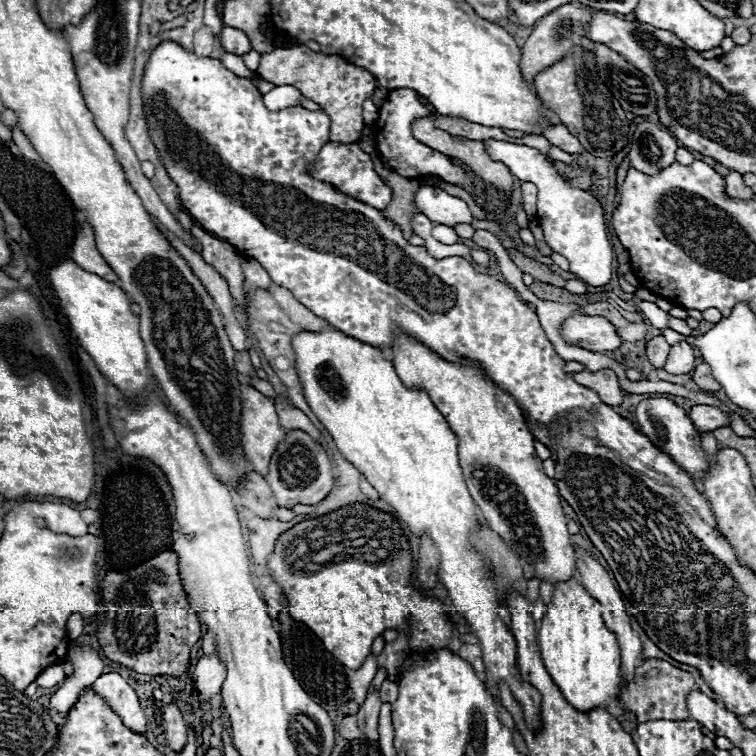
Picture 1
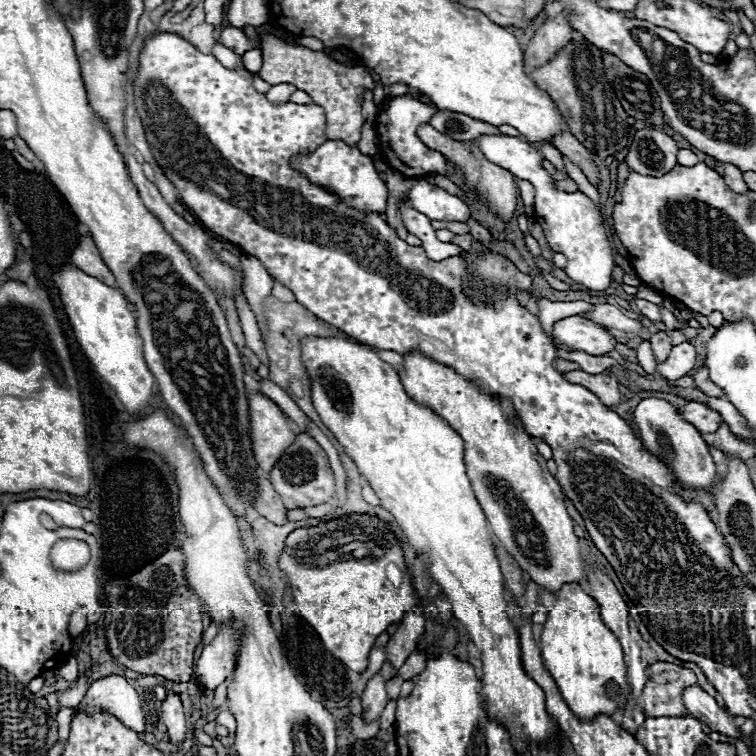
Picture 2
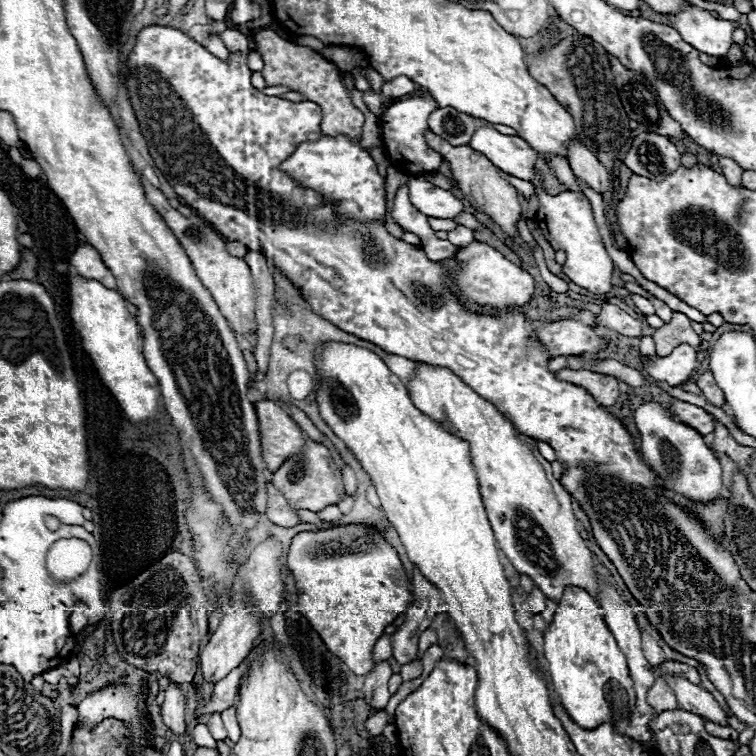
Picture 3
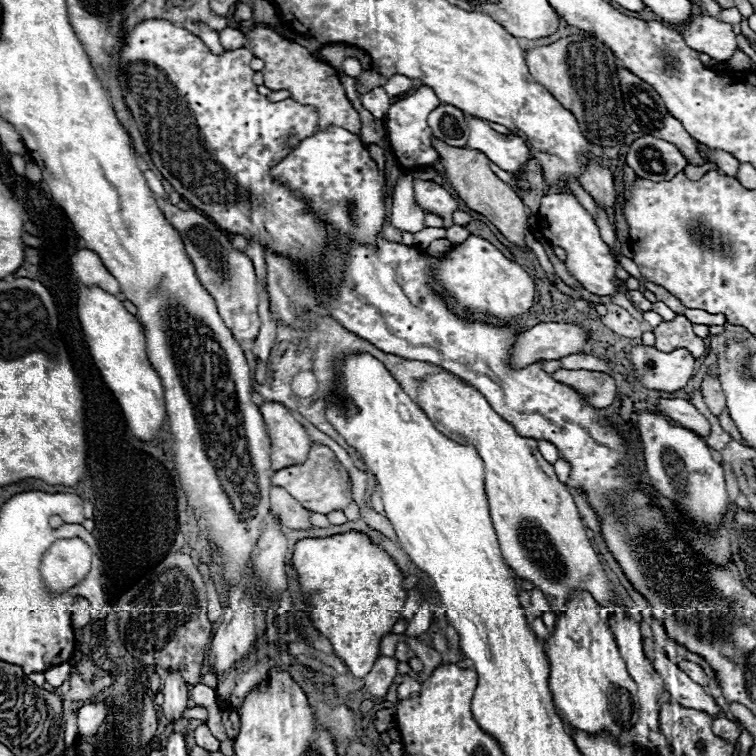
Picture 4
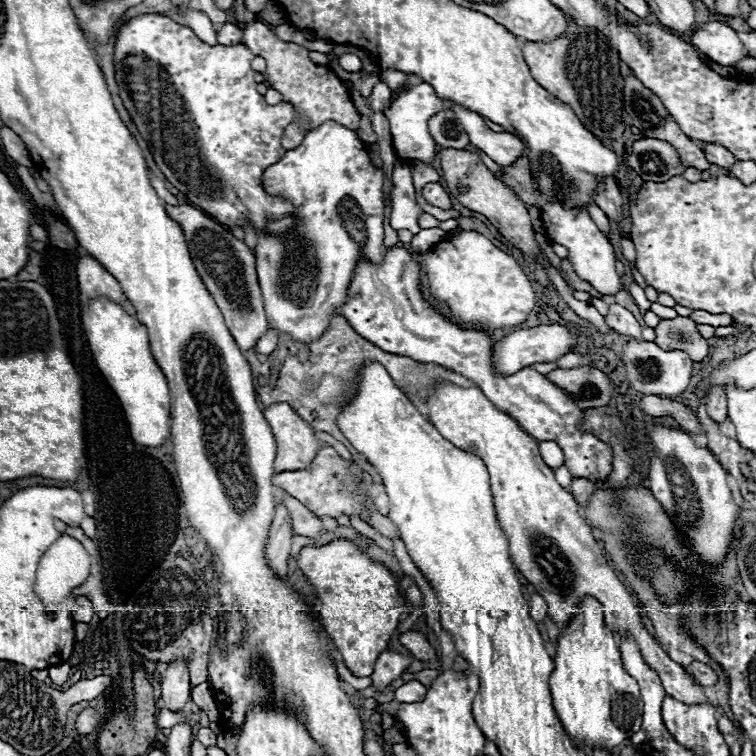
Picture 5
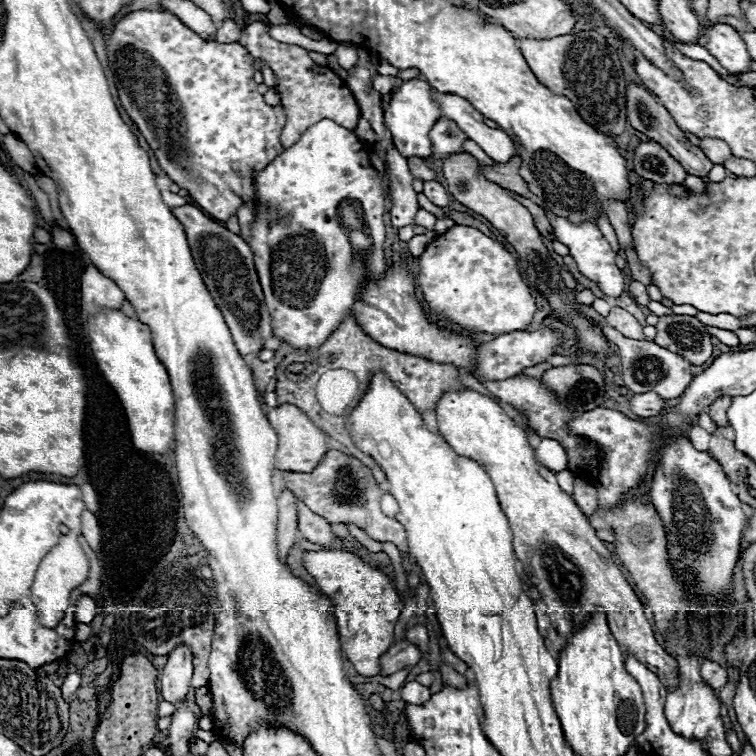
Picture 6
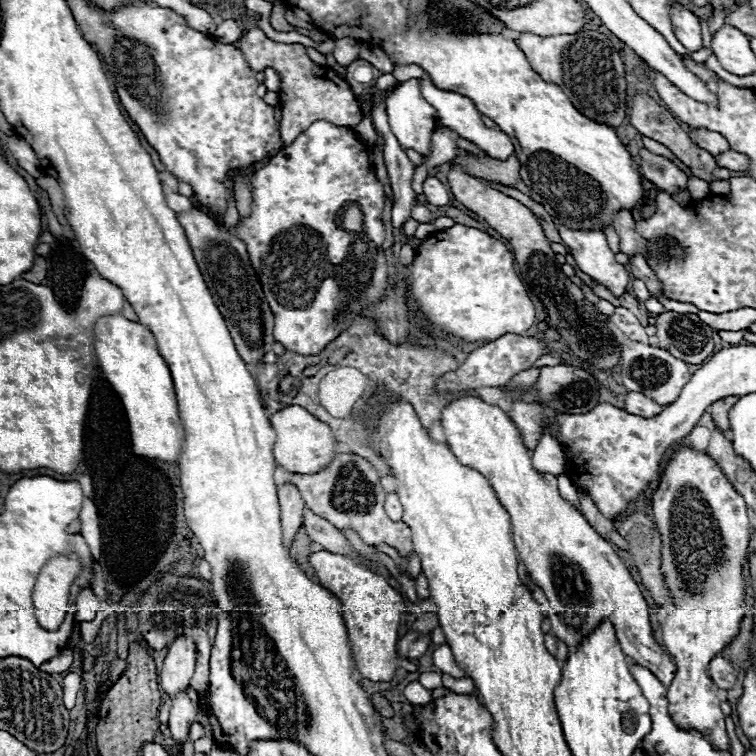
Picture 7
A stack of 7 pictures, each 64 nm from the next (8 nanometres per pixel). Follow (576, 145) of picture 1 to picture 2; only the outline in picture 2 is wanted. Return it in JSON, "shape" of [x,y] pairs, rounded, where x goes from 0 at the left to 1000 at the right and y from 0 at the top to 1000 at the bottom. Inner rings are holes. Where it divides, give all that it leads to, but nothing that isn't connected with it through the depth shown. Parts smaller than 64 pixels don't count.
{"shape":[[[746,175],[746,177],[735,180],[735,183],[733,183],[733,193],[735,193],[746,206],[751,206],[751,209],[772,228],[772,233],[775,233],[786,246],[791,246],[791,243],[796,241],[796,230],[794,230],[791,220],[786,217],[783,204],[780,204],[754,175]]]}

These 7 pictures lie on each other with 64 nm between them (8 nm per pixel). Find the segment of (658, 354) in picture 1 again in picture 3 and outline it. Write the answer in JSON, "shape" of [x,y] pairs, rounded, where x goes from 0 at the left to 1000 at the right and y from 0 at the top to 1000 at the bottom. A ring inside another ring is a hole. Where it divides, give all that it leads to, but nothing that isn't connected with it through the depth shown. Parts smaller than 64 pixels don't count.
{"shape":[[[892,413],[884,429],[868,434],[862,447],[868,452],[868,468],[886,468],[899,455],[913,455],[918,463],[926,463],[923,442],[915,437],[913,423],[899,413]]]}

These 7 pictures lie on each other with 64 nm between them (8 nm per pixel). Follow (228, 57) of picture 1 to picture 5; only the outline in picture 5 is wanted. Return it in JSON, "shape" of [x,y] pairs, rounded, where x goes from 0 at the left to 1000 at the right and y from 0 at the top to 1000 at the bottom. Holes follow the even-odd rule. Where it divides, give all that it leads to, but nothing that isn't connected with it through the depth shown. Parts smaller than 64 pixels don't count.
{"shape":[[[243,11],[243,13],[238,16],[238,21],[243,24],[246,34],[249,34],[249,37],[254,37],[254,40],[259,42],[259,48],[262,48],[265,53],[270,53],[270,56],[272,56],[272,58],[278,58],[278,61],[288,58],[288,56],[286,56],[286,40],[283,40],[283,34],[280,34],[278,24],[275,24],[270,16]]]}

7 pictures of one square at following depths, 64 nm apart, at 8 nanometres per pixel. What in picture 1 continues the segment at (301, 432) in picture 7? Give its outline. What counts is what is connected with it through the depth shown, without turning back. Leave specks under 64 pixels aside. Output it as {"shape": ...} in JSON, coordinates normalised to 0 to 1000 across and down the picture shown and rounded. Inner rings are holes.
{"shape":[[[320,511],[320,556],[317,556],[317,574],[320,574],[320,593],[325,606],[333,611],[341,627],[354,624],[354,614],[360,601],[365,598],[368,587],[378,582],[378,566],[370,563],[368,545],[362,540],[362,529],[352,526],[333,511]]]}

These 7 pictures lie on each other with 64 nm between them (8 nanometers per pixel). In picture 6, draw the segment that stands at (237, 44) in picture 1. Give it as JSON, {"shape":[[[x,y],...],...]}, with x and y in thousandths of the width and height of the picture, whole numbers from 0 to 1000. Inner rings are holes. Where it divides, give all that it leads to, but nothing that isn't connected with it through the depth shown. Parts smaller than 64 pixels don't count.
{"shape":[[[296,26],[296,32],[286,42],[286,56],[296,56],[296,58],[315,56],[317,45],[320,45],[320,40],[310,26]]]}

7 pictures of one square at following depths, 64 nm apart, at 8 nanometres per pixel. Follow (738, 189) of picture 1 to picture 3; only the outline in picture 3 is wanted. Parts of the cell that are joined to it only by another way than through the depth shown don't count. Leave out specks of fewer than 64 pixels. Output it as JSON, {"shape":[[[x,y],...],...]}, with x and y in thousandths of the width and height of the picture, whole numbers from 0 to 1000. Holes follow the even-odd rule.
{"shape":[[[950,206],[950,217],[955,222],[955,230],[963,235],[963,241],[968,241],[971,246],[979,246],[981,222],[968,209],[960,209],[960,206]]]}

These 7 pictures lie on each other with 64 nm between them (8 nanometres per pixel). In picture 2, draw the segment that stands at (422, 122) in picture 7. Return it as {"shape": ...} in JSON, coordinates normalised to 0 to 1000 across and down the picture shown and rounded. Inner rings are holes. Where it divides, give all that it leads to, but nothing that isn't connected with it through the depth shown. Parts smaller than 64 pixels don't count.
{"shape":[[[537,124],[537,127],[524,127],[524,130],[513,132],[497,153],[497,175],[500,175],[503,196],[505,196],[513,217],[521,220],[524,225],[529,225],[534,233],[550,235],[550,233],[561,233],[566,228],[590,230],[598,225],[590,217],[590,209],[582,201],[561,193],[550,177],[556,161],[566,161],[577,146],[579,143],[571,135],[556,135],[556,132],[545,130],[545,124]]]}

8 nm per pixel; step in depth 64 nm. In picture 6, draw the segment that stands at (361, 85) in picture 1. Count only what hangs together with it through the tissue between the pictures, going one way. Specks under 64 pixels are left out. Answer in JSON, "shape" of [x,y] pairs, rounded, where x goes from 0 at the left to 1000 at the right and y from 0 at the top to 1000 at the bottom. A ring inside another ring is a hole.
{"shape":[[[333,29],[320,42],[320,50],[315,56],[328,66],[328,71],[336,79],[349,79],[352,87],[357,87],[368,103],[365,119],[373,130],[373,140],[376,140],[378,156],[381,156],[376,164],[373,180],[370,180],[376,196],[386,193],[407,167],[413,167],[429,156],[442,159],[444,164],[450,164],[460,172],[471,169],[471,164],[476,159],[476,143],[474,143],[463,116],[437,90],[415,85],[402,63],[360,53],[347,29]]]}

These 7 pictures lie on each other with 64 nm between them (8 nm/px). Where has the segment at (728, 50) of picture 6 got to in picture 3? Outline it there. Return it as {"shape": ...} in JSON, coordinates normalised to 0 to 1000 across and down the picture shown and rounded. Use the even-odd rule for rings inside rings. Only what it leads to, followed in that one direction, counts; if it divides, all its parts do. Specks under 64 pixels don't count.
{"shape":[[[852,5],[847,11],[849,21],[881,34],[889,34],[899,42],[899,48],[905,50],[905,56],[910,56],[915,63],[921,63],[923,69],[947,74],[947,77],[958,77],[966,66],[966,61],[971,58],[968,53],[968,42],[971,42],[971,32],[963,26],[952,26],[944,24],[937,13],[926,13],[921,8],[905,8],[905,13],[894,21],[881,21],[881,19],[870,19],[865,16],[857,5]]]}

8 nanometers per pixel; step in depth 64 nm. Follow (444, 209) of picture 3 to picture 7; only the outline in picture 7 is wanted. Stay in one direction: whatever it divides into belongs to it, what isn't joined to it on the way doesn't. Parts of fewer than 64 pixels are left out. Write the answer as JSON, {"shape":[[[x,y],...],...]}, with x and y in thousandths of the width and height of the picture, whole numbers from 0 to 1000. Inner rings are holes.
{"shape":[[[571,233],[561,241],[561,259],[571,272],[590,272],[595,267],[593,249],[579,235]]]}

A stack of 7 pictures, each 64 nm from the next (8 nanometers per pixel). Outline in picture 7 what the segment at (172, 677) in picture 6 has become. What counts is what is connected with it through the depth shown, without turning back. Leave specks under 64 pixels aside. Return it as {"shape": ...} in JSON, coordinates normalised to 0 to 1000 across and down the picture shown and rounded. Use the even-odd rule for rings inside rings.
{"shape":[[[241,839],[225,852],[222,868],[212,889],[212,905],[220,913],[220,918],[228,921],[233,918],[233,913],[246,913],[257,892],[257,881],[259,881],[259,852],[251,841]]]}

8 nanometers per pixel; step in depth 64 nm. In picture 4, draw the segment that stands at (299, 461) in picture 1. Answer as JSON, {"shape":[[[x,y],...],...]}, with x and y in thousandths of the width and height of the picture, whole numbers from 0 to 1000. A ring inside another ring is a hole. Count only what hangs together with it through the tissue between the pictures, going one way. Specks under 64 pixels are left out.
{"shape":[[[415,587],[407,608],[397,616],[384,616],[376,622],[362,624],[360,630],[362,643],[378,646],[389,661],[394,661],[402,672],[423,680],[437,680],[442,675],[458,675],[460,667],[466,664],[466,648],[463,648],[463,627],[458,619],[447,611],[444,601],[426,587]]]}

